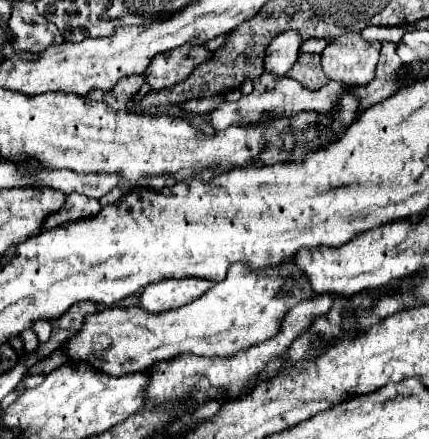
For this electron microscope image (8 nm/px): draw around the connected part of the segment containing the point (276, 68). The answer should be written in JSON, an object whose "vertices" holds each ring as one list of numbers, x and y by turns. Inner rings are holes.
{"vertices":[[296,31,280,33,276,39,272,39,272,43,266,49,264,69,272,71,272,75,276,77,284,77,288,69,296,63,300,45,302,45,302,39]]}

